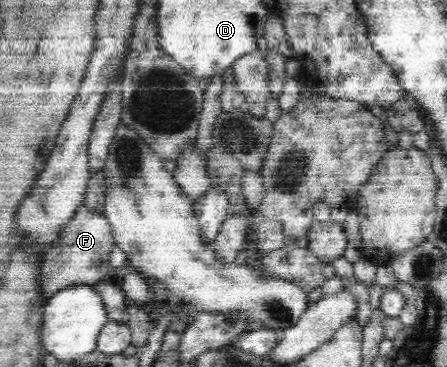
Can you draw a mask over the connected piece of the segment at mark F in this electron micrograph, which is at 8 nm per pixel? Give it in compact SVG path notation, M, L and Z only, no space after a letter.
M86 207L78 209L74 220L63 230L59 243L49 250L38 266L36 289L46 302L55 292L76 285L92 285L98 280L109 277L110 251L115 240L109 220L105 215L88 211Z

